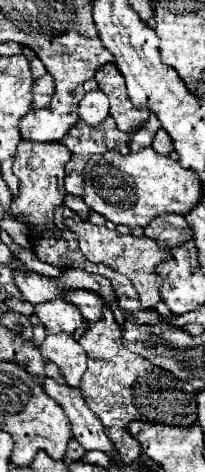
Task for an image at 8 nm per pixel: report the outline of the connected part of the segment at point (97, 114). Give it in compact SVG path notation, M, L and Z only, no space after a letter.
M101 90L87 92L79 102L79 118L89 126L101 124L109 114L109 100Z

